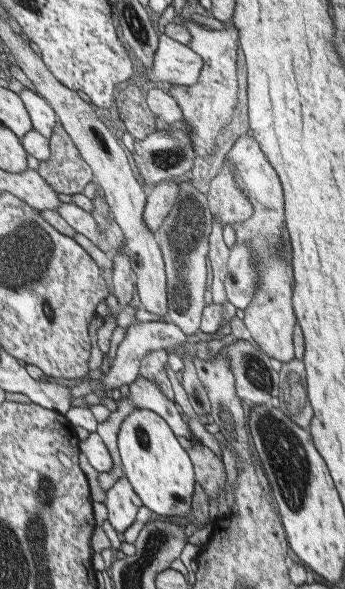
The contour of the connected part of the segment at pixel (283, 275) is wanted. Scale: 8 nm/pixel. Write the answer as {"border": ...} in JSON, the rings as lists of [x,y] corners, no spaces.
{"border":[[[244,134],[235,140],[231,149],[227,152],[226,161],[233,166],[233,175],[237,187],[251,204],[252,214],[245,221],[232,224],[235,232],[235,242],[239,245],[246,243],[251,251],[251,258],[255,263],[258,272],[258,285],[254,291],[246,310],[243,311],[243,324],[251,334],[253,341],[259,346],[261,352],[269,358],[275,359],[281,363],[289,362],[294,359],[293,345],[291,339],[293,336],[293,325],[296,324],[294,311],[292,310],[292,279],[288,274],[288,263],[284,260],[282,254],[282,233],[284,233],[284,207],[283,192],[280,181],[275,170],[267,161],[265,154],[259,149],[258,143],[251,137]]]}

